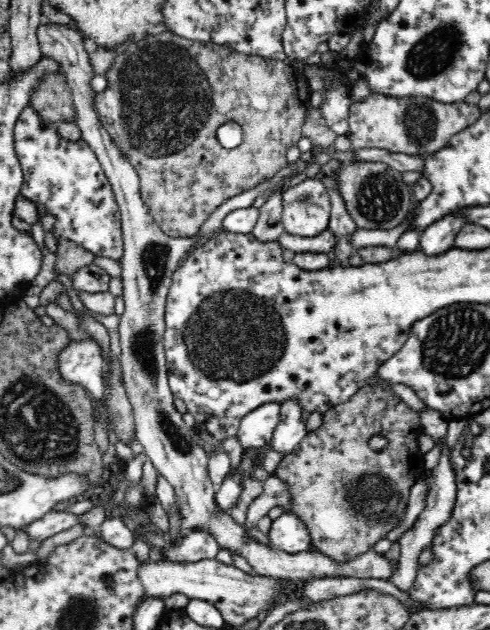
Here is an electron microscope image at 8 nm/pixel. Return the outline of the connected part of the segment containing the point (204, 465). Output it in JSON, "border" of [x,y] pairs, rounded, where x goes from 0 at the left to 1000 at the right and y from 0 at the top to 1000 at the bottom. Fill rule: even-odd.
{"border":[[[98,37],[80,40],[76,48],[78,67],[84,76],[86,89],[98,89],[120,95],[127,111],[135,119],[139,135],[147,140],[147,157],[155,178],[151,195],[165,205],[167,221],[190,237],[194,248],[202,252],[204,262],[212,270],[216,283],[227,292],[227,298],[243,332],[245,354],[249,365],[251,403],[247,410],[247,437],[245,443],[251,452],[251,495],[243,498],[243,552],[245,560],[241,571],[245,578],[249,605],[257,621],[257,629],[269,646],[273,659],[273,676],[278,681],[278,697],[296,713],[294,721],[302,725],[304,733],[316,741],[324,754],[337,757],[341,765],[357,779],[357,790],[367,808],[373,841],[380,844],[390,841],[422,843],[431,846],[431,852],[443,859],[447,870],[465,873],[467,879],[490,883],[510,895],[520,911],[533,914],[553,914],[573,919],[594,919],[598,924],[608,921],[627,922],[635,919],[665,919],[667,916],[700,916],[700,917],[761,917],[800,921],[812,900],[812,889],[804,889],[786,883],[786,879],[769,878],[753,873],[741,879],[729,881],[724,886],[692,892],[651,873],[622,873],[602,879],[584,878],[551,863],[533,862],[514,854],[496,833],[484,830],[469,813],[457,813],[441,795],[443,771],[431,762],[424,748],[427,724],[392,689],[392,681],[378,673],[373,659],[357,644],[357,630],[347,619],[343,603],[345,579],[339,573],[337,562],[337,525],[339,508],[337,494],[341,483],[341,468],[345,456],[351,451],[353,433],[361,429],[365,419],[376,413],[382,402],[402,387],[410,387],[427,375],[418,371],[402,371],[400,375],[347,376],[329,365],[329,360],[316,352],[312,341],[306,338],[304,329],[290,319],[286,306],[286,284],[282,283],[276,265],[255,251],[255,246],[243,238],[235,229],[222,208],[212,203],[204,192],[204,183],[198,181],[194,171],[196,144],[186,140],[186,125],[194,121],[188,106],[182,81],[176,75],[176,65],[157,44],[145,44],[137,40]]]}

